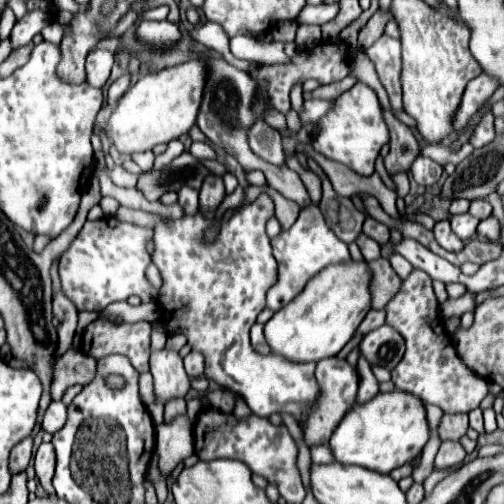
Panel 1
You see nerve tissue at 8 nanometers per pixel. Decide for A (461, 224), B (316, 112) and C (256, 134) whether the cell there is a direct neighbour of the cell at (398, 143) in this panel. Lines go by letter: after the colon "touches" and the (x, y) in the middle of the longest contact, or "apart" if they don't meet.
A: apart
B: apart
C: apart

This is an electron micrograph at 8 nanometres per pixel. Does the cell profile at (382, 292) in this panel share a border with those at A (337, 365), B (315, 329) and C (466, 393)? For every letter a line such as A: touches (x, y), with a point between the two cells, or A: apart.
A: apart
B: touches (368, 285)
C: touches (394, 295)

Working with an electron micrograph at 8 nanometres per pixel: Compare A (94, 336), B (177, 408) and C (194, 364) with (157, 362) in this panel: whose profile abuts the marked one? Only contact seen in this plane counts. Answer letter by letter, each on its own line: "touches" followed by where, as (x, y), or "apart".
A: touches (148, 360)
B: touches (164, 405)
C: touches (185, 370)

